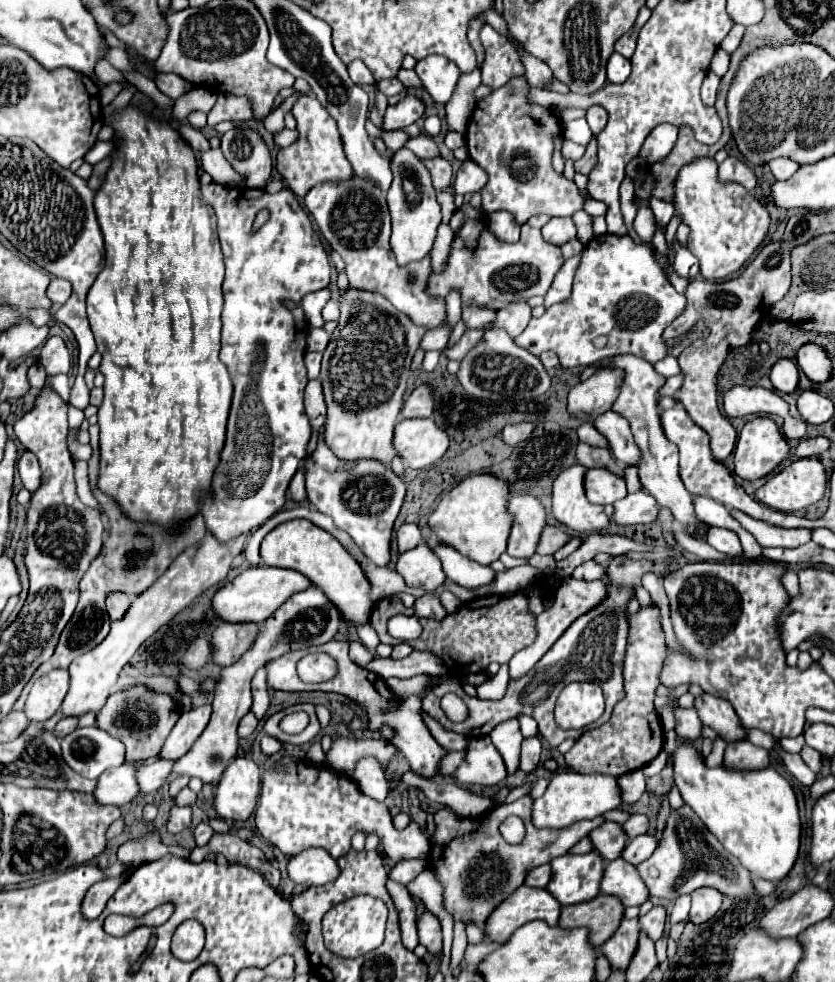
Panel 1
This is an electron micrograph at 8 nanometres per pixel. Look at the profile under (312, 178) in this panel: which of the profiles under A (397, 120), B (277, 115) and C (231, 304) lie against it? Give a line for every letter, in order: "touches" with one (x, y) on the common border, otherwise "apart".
A: apart
B: touches (294, 102)
C: touches (294, 193)

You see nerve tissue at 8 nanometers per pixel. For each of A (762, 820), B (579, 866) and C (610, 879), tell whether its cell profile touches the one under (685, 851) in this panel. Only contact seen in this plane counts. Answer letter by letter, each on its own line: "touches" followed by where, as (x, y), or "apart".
A: touches (718, 839)
B: apart
C: touches (643, 880)

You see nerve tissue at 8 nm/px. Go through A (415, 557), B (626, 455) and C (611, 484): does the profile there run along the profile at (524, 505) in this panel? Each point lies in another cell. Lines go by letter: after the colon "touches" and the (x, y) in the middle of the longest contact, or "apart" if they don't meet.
A: apart
B: apart
C: apart

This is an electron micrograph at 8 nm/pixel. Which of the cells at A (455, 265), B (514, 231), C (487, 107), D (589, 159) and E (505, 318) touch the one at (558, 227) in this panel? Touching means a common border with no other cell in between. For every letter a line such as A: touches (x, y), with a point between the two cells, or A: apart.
A: touches (548, 241)
B: apart
C: touches (561, 216)
D: apart
E: apart

